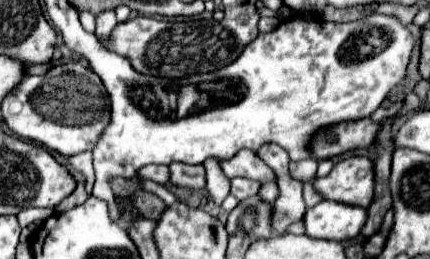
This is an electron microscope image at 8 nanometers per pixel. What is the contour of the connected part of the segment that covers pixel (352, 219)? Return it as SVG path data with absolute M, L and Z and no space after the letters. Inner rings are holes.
M320 201L304 213L304 235L314 239L352 239L360 235L366 221L366 211L360 207L346 207L340 203Z

